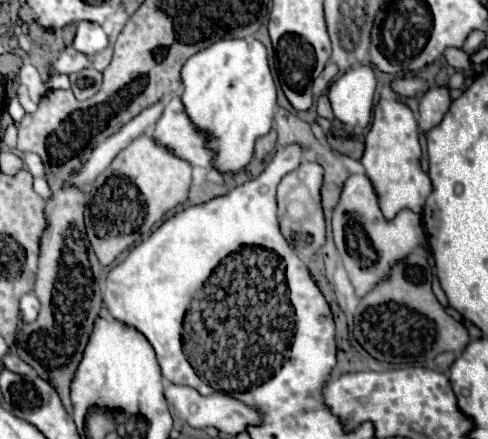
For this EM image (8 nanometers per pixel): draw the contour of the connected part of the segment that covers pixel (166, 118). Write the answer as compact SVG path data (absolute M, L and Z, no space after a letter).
M173 98L167 104L151 138L191 166L209 168L213 162L213 154L205 148L207 136L193 128L179 98Z

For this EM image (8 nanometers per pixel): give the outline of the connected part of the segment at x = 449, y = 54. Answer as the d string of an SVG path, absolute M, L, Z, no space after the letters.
M447 48L445 50L445 58L453 68L469 68L469 52L465 52L463 48Z

